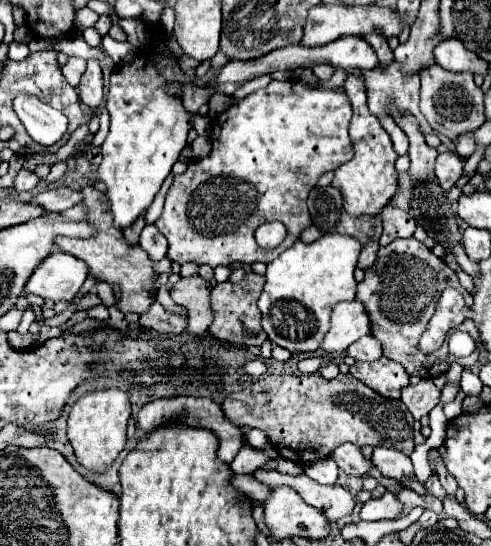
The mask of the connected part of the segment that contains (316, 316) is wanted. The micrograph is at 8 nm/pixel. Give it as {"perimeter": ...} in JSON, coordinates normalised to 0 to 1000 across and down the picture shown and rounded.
{"perimeter":[[[660,430],[640,445],[603,441],[546,485],[542,522],[525,548],[534,599],[546,621],[587,643],[644,643],[668,606],[672,570],[692,551],[717,551],[725,537],[721,493],[733,445],[709,430]]]}

